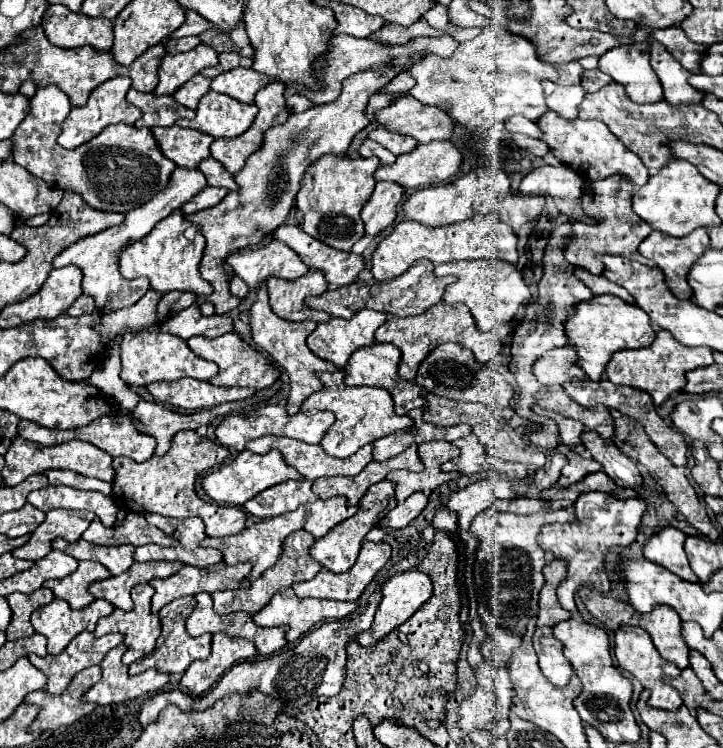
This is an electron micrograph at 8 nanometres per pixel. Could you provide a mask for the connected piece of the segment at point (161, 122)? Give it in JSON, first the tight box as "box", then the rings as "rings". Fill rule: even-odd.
{"box":[127,90,195,128],"rings":[[[129,90],[127,100],[143,112],[143,118],[135,122],[137,128],[155,128],[155,126],[173,126],[179,118],[195,118],[195,110],[183,108],[173,96],[153,96]]]}

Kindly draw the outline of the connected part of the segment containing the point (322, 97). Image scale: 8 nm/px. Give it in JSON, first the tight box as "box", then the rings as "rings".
{"box":[297,34,459,104],"rings":[[[339,34],[331,40],[333,48],[329,50],[327,54],[327,66],[323,68],[323,62],[319,62],[315,66],[315,76],[321,78],[325,82],[325,90],[321,92],[311,92],[307,88],[301,88],[297,90],[297,94],[303,94],[307,96],[313,104],[329,104],[333,102],[339,92],[341,92],[341,84],[345,78],[357,74],[357,72],[363,72],[363,70],[371,70],[371,68],[387,68],[387,64],[399,64],[401,68],[409,70],[415,62],[413,62],[413,56],[419,54],[421,58],[425,58],[427,54],[435,54],[435,56],[441,56],[443,58],[449,57],[456,50],[459,43],[445,34],[441,38],[415,38],[415,40],[409,40],[407,44],[395,44],[395,46],[389,46],[389,44],[379,44],[375,40],[359,40],[359,38],[353,38],[353,36],[347,36],[347,34]]]}

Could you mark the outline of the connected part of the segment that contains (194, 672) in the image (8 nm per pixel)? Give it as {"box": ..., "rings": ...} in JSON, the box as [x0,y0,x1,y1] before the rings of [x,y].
{"box":[181,634,255,696],"rings":[[[213,634],[211,656],[205,660],[195,660],[183,674],[181,686],[189,690],[193,696],[203,696],[209,692],[215,682],[237,662],[255,658],[255,646],[249,640],[229,638],[227,634]]]}

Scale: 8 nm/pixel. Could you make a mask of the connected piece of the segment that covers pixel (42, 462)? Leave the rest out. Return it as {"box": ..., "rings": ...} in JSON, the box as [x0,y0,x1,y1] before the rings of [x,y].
{"box":[3,436,113,486],"rings":[[[17,436],[7,454],[5,454],[5,468],[3,468],[3,480],[7,486],[15,486],[19,482],[23,482],[27,476],[31,474],[39,474],[43,470],[71,470],[71,472],[77,472],[77,474],[83,474],[83,476],[89,476],[89,478],[97,478],[97,480],[105,480],[105,482],[111,482],[113,480],[113,468],[111,468],[111,456],[107,452],[103,452],[101,448],[93,446],[93,444],[87,444],[87,442],[65,442],[65,444],[59,444],[59,446],[41,446],[41,444],[35,444],[23,436]]]}

